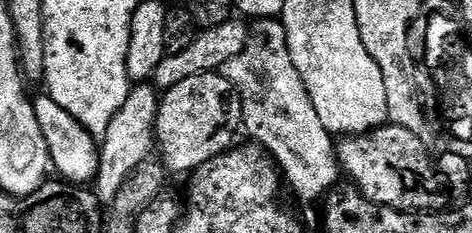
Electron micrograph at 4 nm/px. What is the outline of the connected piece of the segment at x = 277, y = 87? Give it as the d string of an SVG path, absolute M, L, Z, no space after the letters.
M264 17L247 30L247 46L241 55L233 55L221 70L233 83L243 104L242 128L252 142L263 146L275 158L282 176L303 197L330 194L341 178L337 145L333 135L317 119L317 107L309 99L309 91L293 67L282 20Z

